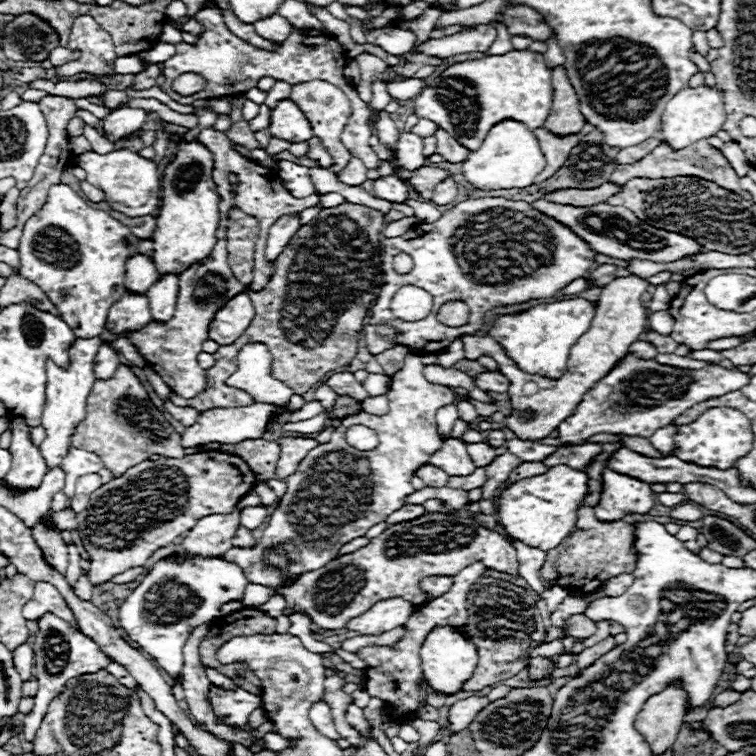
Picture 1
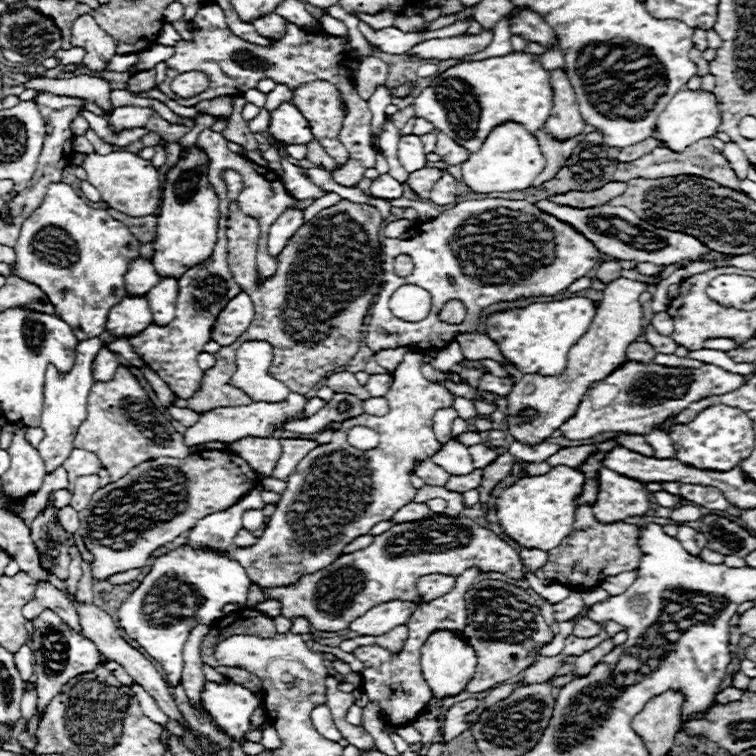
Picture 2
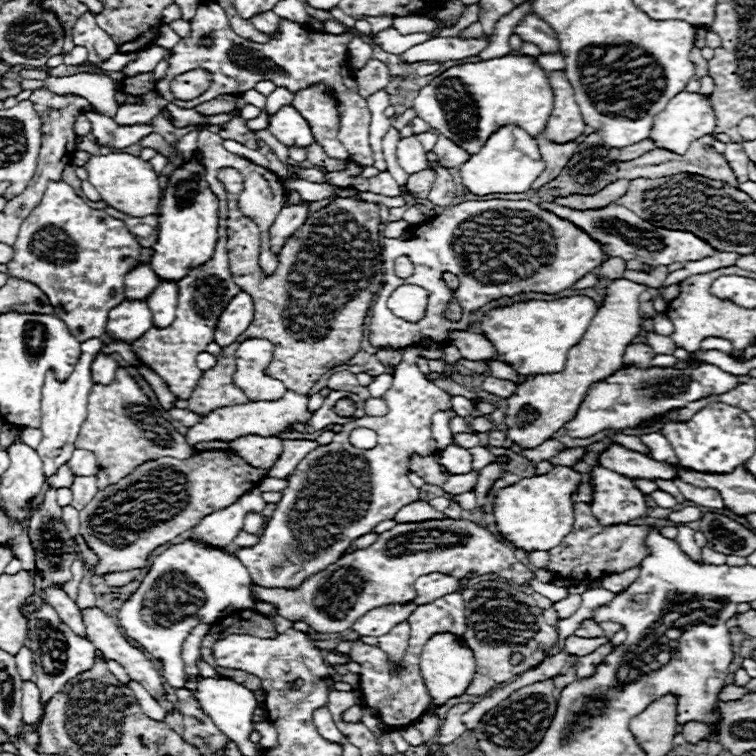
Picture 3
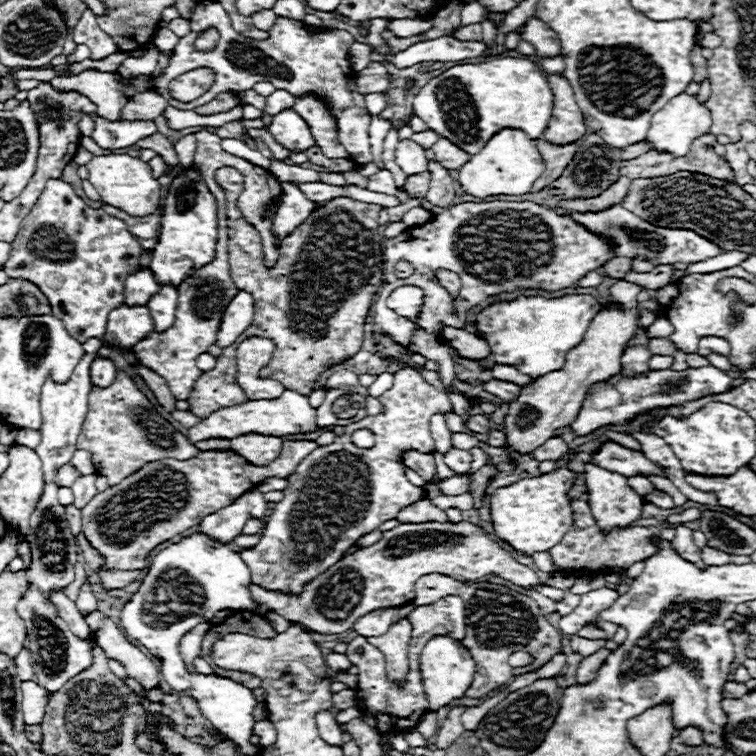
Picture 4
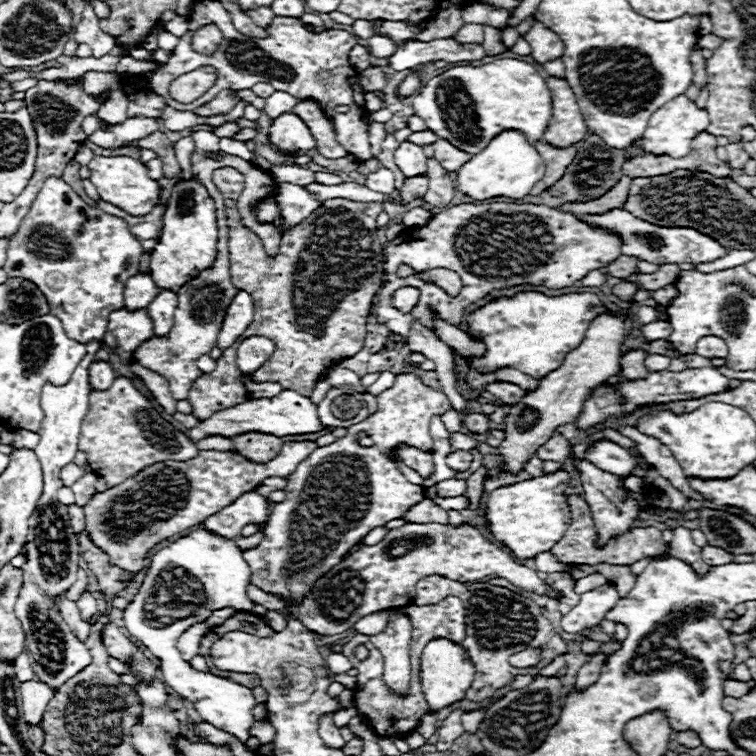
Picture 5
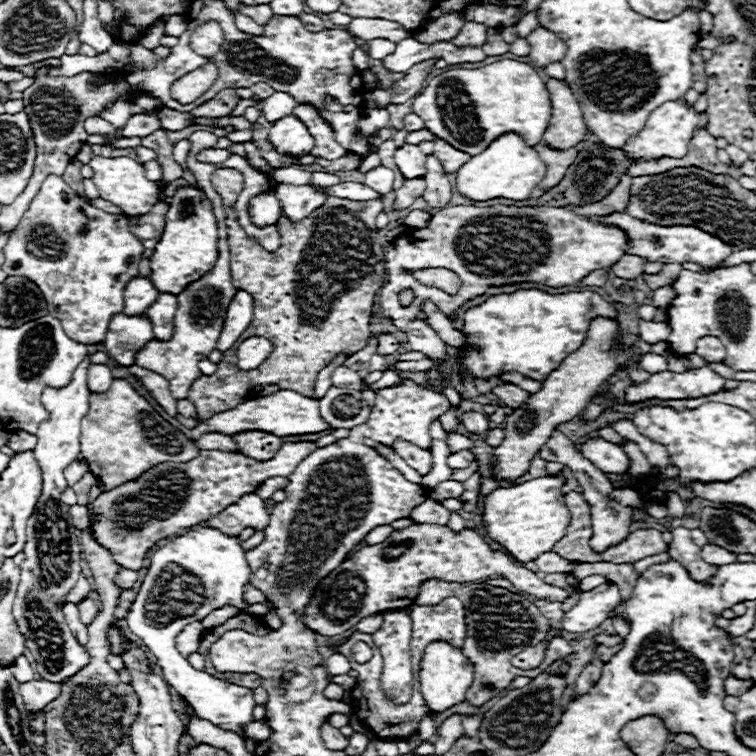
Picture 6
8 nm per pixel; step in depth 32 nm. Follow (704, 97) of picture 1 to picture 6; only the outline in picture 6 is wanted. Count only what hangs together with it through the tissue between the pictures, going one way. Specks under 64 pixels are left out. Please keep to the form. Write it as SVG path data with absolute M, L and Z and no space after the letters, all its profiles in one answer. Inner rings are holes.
M678 100L678 102L666 102L662 106L658 106L648 118L644 128L634 134L624 146L624 156L628 160L656 160L656 158L682 158L688 152L688 142L692 138L694 128L704 128L708 124L706 116L698 116L698 112L694 108L686 106L686 100Z

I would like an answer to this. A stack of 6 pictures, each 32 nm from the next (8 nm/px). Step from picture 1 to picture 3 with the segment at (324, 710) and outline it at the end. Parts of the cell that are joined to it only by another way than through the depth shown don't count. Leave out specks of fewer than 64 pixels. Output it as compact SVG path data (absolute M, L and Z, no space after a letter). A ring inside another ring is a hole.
M320 708L318 712L314 712L314 724L320 732L320 736L328 742L334 742L334 744L340 744L342 740L342 732L338 730L338 726L334 724L334 718L332 714L328 712L328 708Z

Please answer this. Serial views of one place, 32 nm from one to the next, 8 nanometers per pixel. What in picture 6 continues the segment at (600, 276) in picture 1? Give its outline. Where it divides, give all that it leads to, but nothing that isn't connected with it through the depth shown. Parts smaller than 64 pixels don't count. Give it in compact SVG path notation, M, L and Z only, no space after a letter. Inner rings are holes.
M624 254L612 268L610 272L614 272L618 278L626 278L626 280L634 280L640 274L644 274L644 264L648 260L640 258L640 256L632 256L632 254Z

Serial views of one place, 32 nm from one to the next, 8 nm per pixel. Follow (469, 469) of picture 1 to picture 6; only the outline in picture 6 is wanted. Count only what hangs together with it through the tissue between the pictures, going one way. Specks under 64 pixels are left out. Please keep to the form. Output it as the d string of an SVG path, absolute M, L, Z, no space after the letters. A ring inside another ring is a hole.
M460 450L460 452L456 452L456 454L450 454L446 462L448 462L448 466L450 466L452 470L456 470L456 468L466 468L466 466L470 466L470 464L474 462L474 454L468 452L468 450Z

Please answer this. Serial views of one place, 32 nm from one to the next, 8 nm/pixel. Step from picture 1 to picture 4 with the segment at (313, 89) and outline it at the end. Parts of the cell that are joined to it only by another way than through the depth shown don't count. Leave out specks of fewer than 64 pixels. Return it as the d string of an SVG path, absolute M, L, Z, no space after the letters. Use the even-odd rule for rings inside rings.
M302 96L296 98L294 112L298 112L306 124L310 126L310 132L316 140L316 146L322 148L322 154L326 158L348 158L350 154L338 144L336 140L336 120L328 112L328 106L316 98L316 96Z

